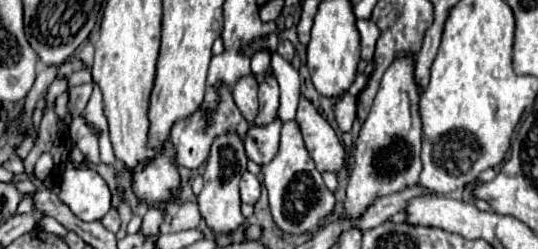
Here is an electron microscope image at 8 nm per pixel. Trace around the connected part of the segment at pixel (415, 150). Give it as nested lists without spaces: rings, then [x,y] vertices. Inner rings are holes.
[[[396,57],[382,77],[368,119],[362,123],[360,135],[356,139],[356,163],[348,179],[348,195],[344,203],[346,213],[352,217],[364,213],[364,209],[376,197],[400,193],[418,185],[422,173],[422,117],[418,109],[420,89],[416,89],[416,77],[412,77],[412,69],[416,69],[414,57]]]

